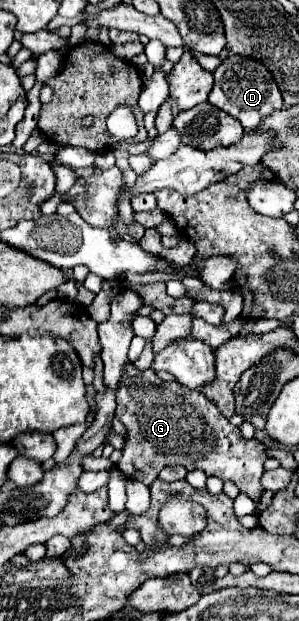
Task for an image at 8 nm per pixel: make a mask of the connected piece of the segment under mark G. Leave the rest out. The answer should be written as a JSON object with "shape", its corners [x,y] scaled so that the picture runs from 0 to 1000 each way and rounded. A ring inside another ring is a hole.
{"shape":[[[438,586],[391,631],[385,670],[418,683],[431,699],[405,725],[411,734],[391,744],[418,770],[478,773],[478,779],[498,783],[538,754],[599,747],[625,757],[679,757],[692,767],[773,773],[799,792],[866,808],[880,789],[866,773],[893,738],[880,715],[853,705],[819,709],[799,689],[773,686],[686,638],[652,638],[652,631],[612,625],[599,615],[545,615],[512,596],[465,599]]]}

